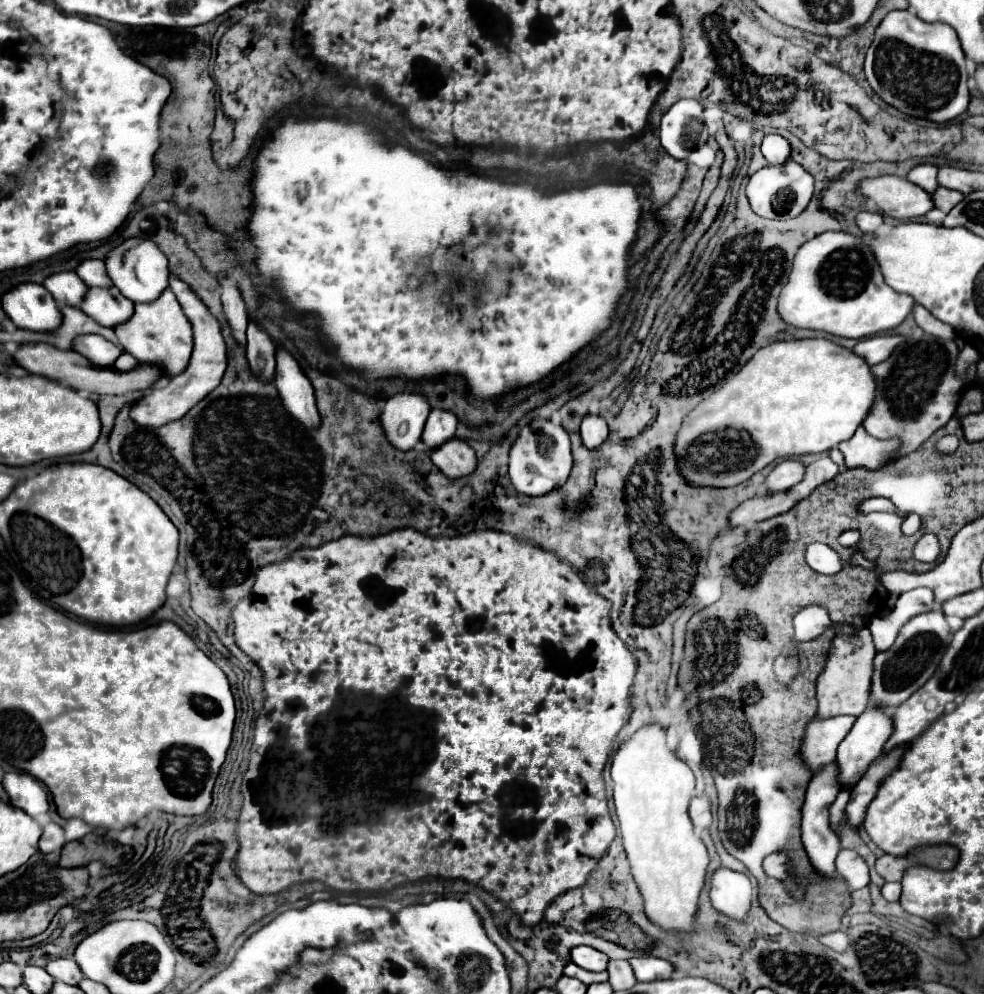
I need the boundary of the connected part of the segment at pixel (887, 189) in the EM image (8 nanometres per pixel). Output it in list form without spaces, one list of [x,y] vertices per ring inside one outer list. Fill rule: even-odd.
[[[884,175],[876,179],[866,179],[860,191],[878,203],[878,207],[900,221],[912,221],[926,215],[934,209],[930,193],[920,189],[918,185],[906,181],[904,177]]]

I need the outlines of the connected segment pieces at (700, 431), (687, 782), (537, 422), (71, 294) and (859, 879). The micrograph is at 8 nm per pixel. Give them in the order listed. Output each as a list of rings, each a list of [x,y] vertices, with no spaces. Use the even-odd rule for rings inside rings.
[[[830,339],[776,341],[760,349],[730,381],[704,399],[682,423],[676,439],[676,455],[684,477],[706,487],[734,487],[750,479],[776,459],[830,451],[850,439],[872,411],[876,377],[866,359],[836,345]]]
[[[648,723],[632,733],[614,753],[612,769],[614,781],[614,805],[620,821],[624,849],[632,865],[632,875],[642,891],[646,915],[664,929],[690,931],[694,927],[694,915],[698,905],[698,895],[706,879],[708,851],[702,839],[694,833],[694,825],[688,815],[688,805],[694,793],[694,773],[678,759],[666,745],[666,729],[658,723]]]
[[[534,419],[516,439],[512,451],[510,451],[510,479],[518,493],[528,497],[542,497],[556,487],[562,487],[572,471],[572,453],[570,453],[570,439],[568,433],[546,421],[546,419]]]
[[[64,271],[48,277],[44,281],[44,287],[52,293],[58,305],[70,305],[70,307],[80,307],[80,303],[88,293],[88,287],[74,271]]]
[[[842,849],[838,855],[838,873],[848,881],[850,889],[862,889],[870,883],[868,865],[856,851]]]

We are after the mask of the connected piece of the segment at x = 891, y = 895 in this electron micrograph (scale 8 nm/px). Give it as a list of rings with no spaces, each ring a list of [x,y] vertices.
[[[887,882],[882,887],[881,893],[882,895],[884,895],[884,899],[888,899],[888,901],[898,901],[902,893],[901,883],[900,882]]]

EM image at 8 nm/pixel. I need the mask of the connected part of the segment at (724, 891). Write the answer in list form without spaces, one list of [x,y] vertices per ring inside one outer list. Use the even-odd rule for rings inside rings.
[[[718,867],[710,877],[712,905],[732,919],[744,919],[750,909],[752,883],[744,873]]]

